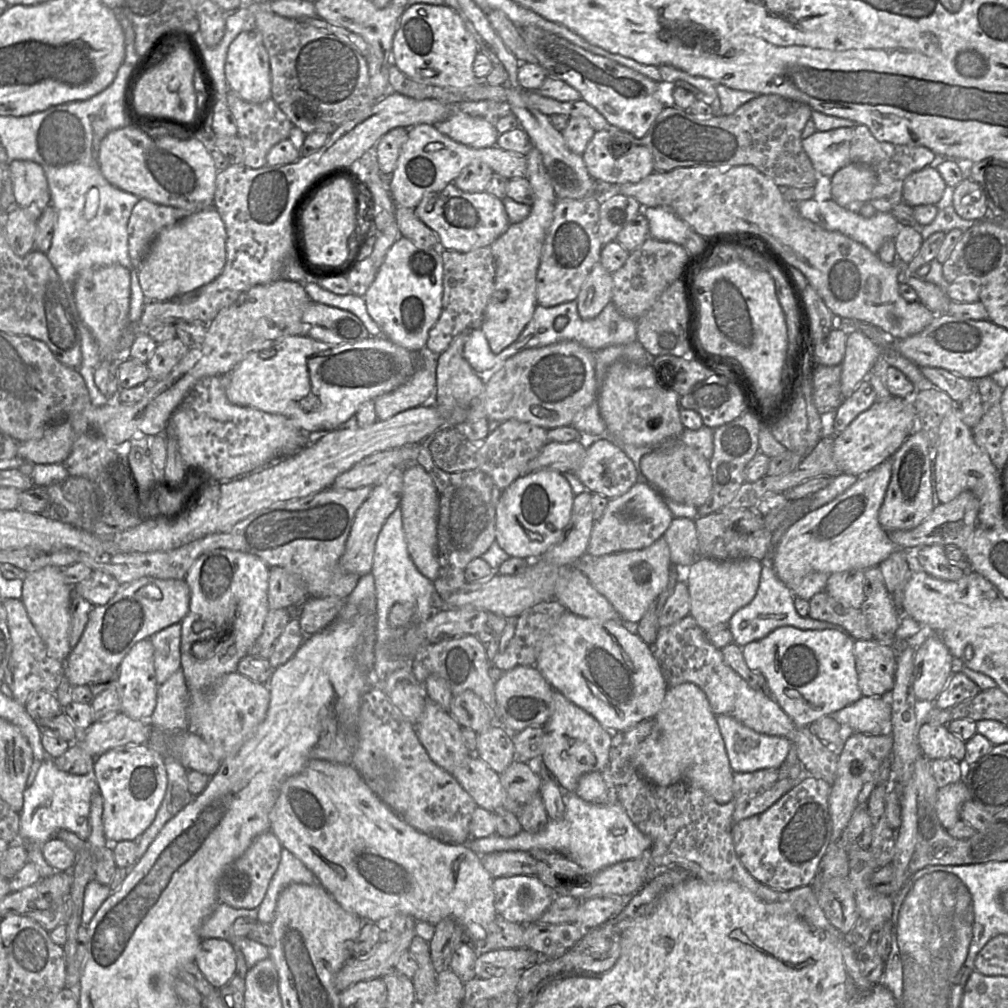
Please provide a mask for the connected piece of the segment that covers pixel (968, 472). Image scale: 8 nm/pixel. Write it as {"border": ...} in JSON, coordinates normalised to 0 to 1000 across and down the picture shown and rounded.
{"border":[[[949,401],[937,413],[931,432],[928,456],[928,487],[932,499],[944,497],[955,487],[963,487],[971,496],[969,521],[975,524],[995,524],[992,506],[990,465],[980,449],[966,438],[964,425],[953,415]]]}

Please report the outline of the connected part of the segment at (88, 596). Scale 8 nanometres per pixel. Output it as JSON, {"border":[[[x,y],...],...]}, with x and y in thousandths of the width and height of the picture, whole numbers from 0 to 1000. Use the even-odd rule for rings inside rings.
{"border":[[[93,566],[88,573],[72,581],[71,588],[77,589],[95,602],[107,598],[118,582],[119,579],[111,571]]]}

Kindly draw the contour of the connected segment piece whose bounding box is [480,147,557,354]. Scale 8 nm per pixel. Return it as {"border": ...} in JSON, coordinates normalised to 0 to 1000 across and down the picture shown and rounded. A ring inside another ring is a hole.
{"border":[[[529,146],[521,156],[522,176],[530,192],[527,209],[519,219],[506,222],[503,228],[486,243],[492,267],[491,289],[480,308],[476,326],[490,351],[495,351],[514,335],[527,317],[533,304],[532,272],[553,200],[537,152]]]}

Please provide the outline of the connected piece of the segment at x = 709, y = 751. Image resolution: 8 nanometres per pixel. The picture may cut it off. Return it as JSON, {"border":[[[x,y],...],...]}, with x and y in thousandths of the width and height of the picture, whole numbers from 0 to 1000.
{"border":[[[679,678],[662,684],[657,701],[647,715],[645,728],[629,748],[629,762],[638,773],[657,781],[679,776],[699,785],[713,798],[727,793],[728,765],[710,710],[694,683]]]}

